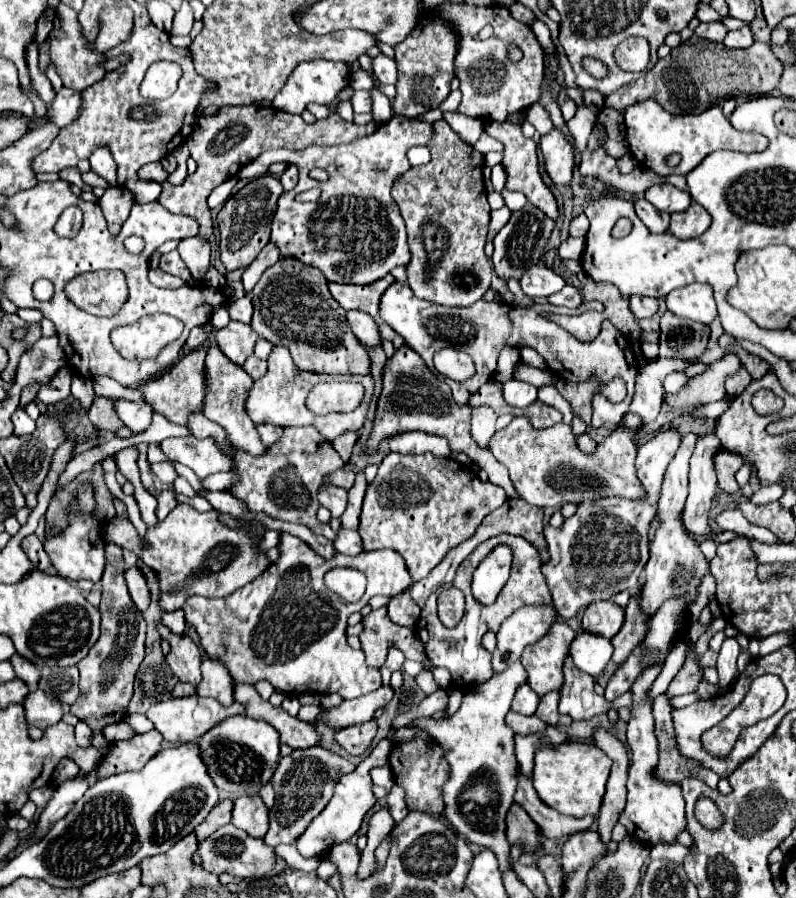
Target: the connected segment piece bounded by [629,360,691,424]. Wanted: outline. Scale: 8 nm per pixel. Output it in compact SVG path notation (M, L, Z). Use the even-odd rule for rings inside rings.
M653 360L653 362L647 362L637 374L635 396L633 396L633 404L631 404L629 412L639 414L645 424L649 420L655 420L659 410L661 410L661 404L663 404L661 380L671 372L683 370L687 364L691 364L691 362L685 362L685 360Z

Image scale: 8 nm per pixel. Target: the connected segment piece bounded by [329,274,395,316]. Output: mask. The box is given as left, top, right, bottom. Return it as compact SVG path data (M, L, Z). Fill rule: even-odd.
M389 274L373 284L367 286L355 286L355 284L329 284L329 290L333 298L345 308L345 310L361 310L371 316L379 314L379 300L383 292L395 282L395 278Z

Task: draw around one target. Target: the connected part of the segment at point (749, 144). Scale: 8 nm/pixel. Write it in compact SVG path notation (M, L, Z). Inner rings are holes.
M655 100L639 102L625 110L625 126L627 126L627 142L631 154L637 158L637 162L645 168L651 168L659 176L669 174L689 174L701 160L715 152L715 150L735 150L735 152L763 152L767 148L767 138L763 134L753 132L739 132L735 130L729 120L723 116L719 106L713 106L697 116L673 116ZM671 154L679 154L681 162L679 166L667 166L667 158Z

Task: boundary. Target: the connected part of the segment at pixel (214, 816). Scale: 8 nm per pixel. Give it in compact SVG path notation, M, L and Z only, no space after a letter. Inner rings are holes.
M221 800L217 804L217 808L213 808L213 812L209 812L209 816L195 828L195 836L197 836L199 844L205 838L209 838L217 828L231 822L231 810L233 810L233 802L231 800Z

